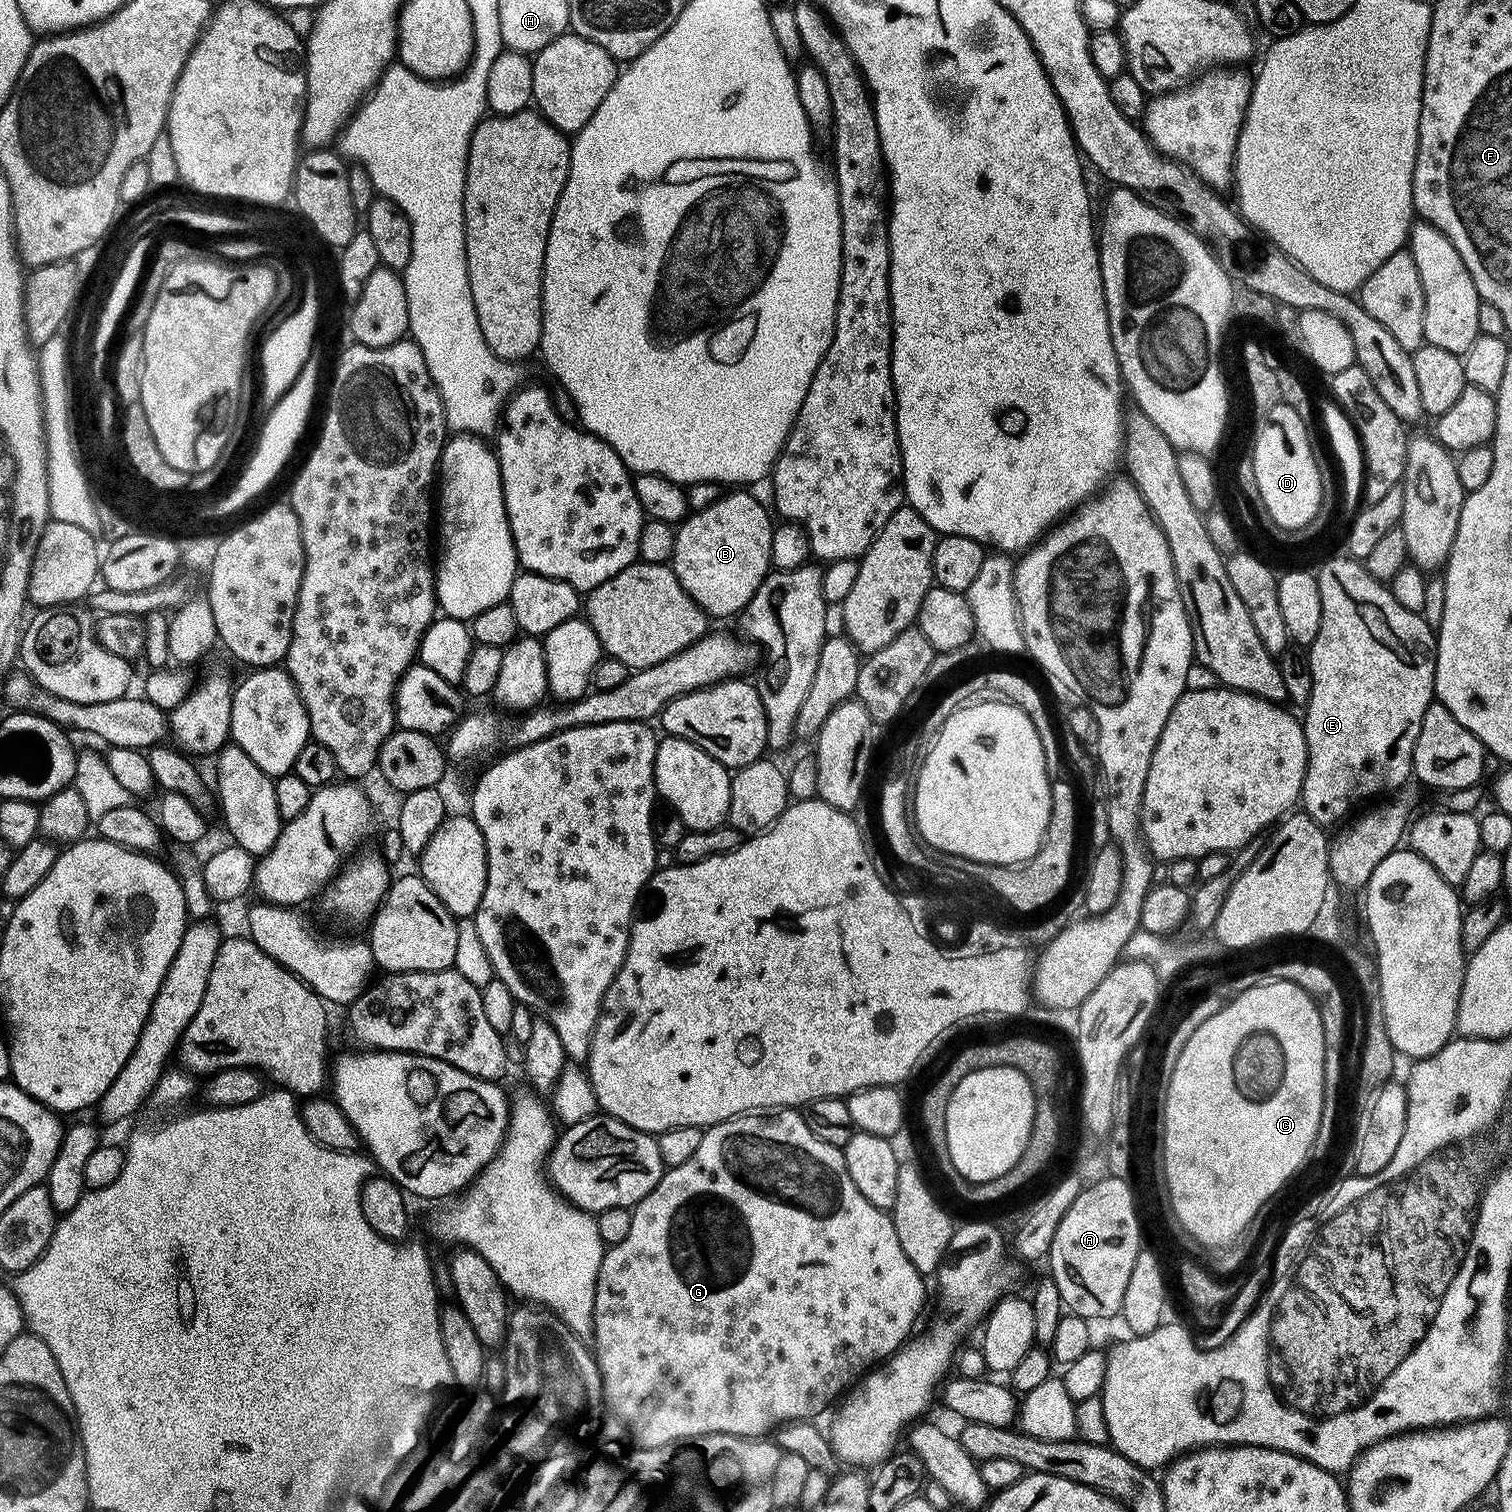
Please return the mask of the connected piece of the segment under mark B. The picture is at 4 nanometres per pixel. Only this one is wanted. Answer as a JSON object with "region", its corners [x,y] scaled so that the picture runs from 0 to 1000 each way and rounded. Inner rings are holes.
{"region":[[[479,325],[471,334],[458,338],[447,349],[444,377],[451,390],[471,409],[486,408],[491,405],[511,376],[509,358],[512,344],[495,325],[497,325]]]}

